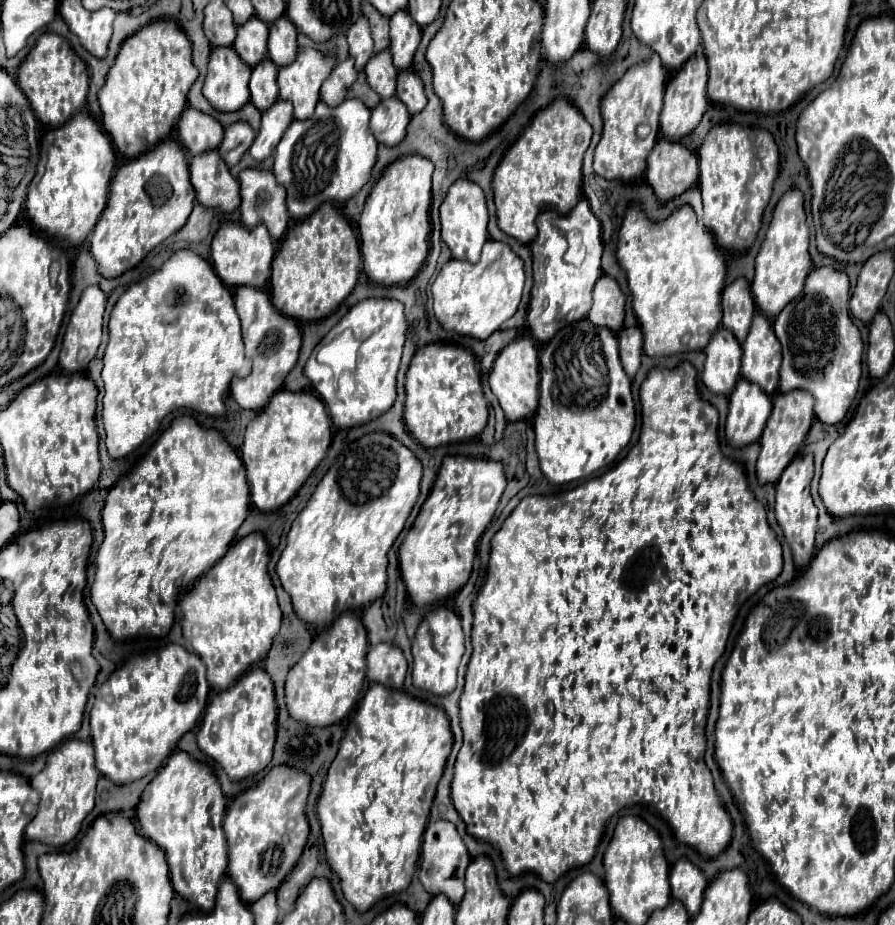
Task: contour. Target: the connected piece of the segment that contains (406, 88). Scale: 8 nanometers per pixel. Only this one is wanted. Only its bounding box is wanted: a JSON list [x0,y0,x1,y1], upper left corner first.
[397,71,427,115]

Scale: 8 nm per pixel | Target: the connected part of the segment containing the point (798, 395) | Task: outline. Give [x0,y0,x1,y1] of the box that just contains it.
[757,389,815,485]

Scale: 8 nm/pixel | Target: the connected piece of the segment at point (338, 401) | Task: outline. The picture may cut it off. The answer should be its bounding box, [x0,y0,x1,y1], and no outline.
[303,299,407,429]

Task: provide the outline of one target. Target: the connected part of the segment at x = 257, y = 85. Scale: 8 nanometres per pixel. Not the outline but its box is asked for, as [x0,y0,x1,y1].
[251,61,277,111]

